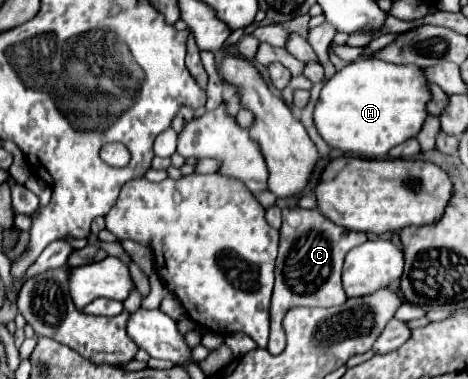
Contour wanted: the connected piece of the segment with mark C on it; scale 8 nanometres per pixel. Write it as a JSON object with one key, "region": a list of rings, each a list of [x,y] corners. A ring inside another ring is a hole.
{"region":[[[282,209],[280,249],[276,259],[276,285],[270,305],[270,341],[268,351],[280,353],[286,345],[282,331],[284,311],[292,307],[334,307],[346,303],[346,293],[340,283],[344,255],[366,241],[366,233],[350,231],[320,215],[318,209]]]}

